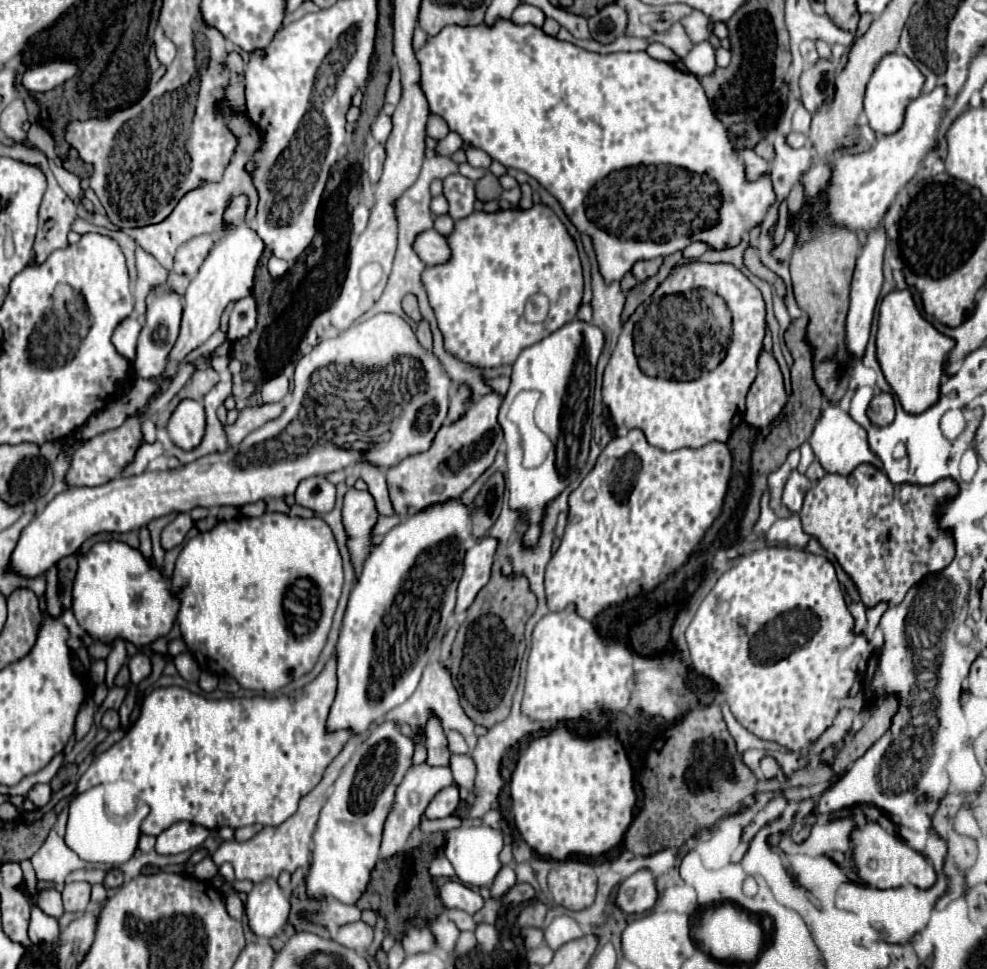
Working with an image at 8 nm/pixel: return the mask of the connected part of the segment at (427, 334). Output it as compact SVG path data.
M425 320L419 322L419 328L417 328L417 340L419 340L419 344L421 344L427 352L431 352L431 330L429 330L429 324L427 324Z

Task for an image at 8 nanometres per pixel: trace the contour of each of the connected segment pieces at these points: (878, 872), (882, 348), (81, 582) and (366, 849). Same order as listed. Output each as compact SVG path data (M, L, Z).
M867 822L863 828L857 826L851 832L851 844L859 878L873 888L897 888L907 884L917 888L931 888L935 884L935 870L931 862L917 850L903 844L895 834L885 832L877 822Z
M909 290L889 292L879 306L877 320L877 360L883 376L897 394L905 412L919 414L937 402L943 366L953 340L937 332L917 310Z
M117 540L99 542L79 558L71 592L77 622L101 642L119 636L135 646L147 646L171 630L179 610L179 602L171 596L169 582L161 572L151 568L139 550Z
M387 720L377 724L375 730L371 730L367 740L355 750L351 760L345 764L341 776L333 784L335 790L329 794L321 810L317 832L313 834L313 864L307 876L307 892L313 898L333 896L343 904L355 904L359 900L369 882L369 872L379 859L383 824L385 824L383 820L387 818L387 812L391 812L389 804L395 800L395 788L401 784L403 776L407 774L407 768L413 766L413 750L415 750L413 740L401 734L399 724Z

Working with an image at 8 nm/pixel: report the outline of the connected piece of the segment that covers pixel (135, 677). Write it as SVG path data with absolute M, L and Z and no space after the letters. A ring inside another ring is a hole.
M141 652L133 654L133 656L129 658L127 666L129 666L129 670L131 670L131 682L133 682L133 684L139 684L143 678L147 678L147 676L151 674L151 662L149 662L149 658L147 658L145 654L141 654Z

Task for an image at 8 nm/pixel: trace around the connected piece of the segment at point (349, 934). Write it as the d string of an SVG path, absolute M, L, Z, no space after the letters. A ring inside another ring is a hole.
M363 920L353 922L353 924L345 924L343 928L339 928L337 942L349 950L365 952L373 942L373 928L369 924L365 924Z

